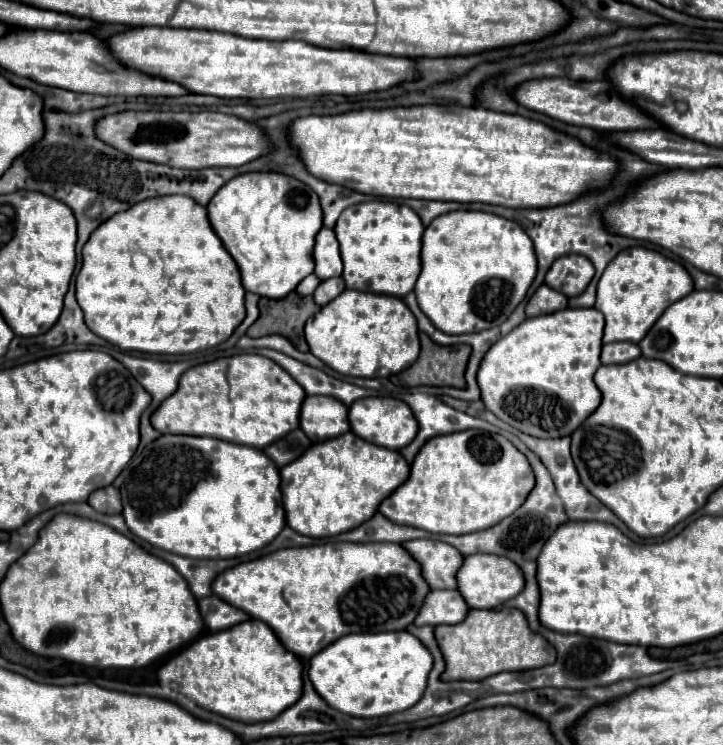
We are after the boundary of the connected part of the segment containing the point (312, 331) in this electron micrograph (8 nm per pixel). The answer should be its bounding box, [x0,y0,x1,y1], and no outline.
[305,290,419,378]

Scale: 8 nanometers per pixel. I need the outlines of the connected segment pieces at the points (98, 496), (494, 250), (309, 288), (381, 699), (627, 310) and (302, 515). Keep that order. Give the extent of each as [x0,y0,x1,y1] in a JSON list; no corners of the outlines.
[[87,486,121,514],[415,210,537,334],[297,274,321,296],[309,630,433,718],[595,246,693,342],[281,432,409,538]]

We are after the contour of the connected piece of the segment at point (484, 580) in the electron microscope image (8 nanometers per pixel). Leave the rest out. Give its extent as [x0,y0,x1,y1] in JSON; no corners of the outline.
[457,554,523,608]

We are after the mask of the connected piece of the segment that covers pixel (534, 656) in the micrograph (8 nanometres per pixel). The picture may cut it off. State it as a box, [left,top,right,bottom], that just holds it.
[435,608,555,680]

